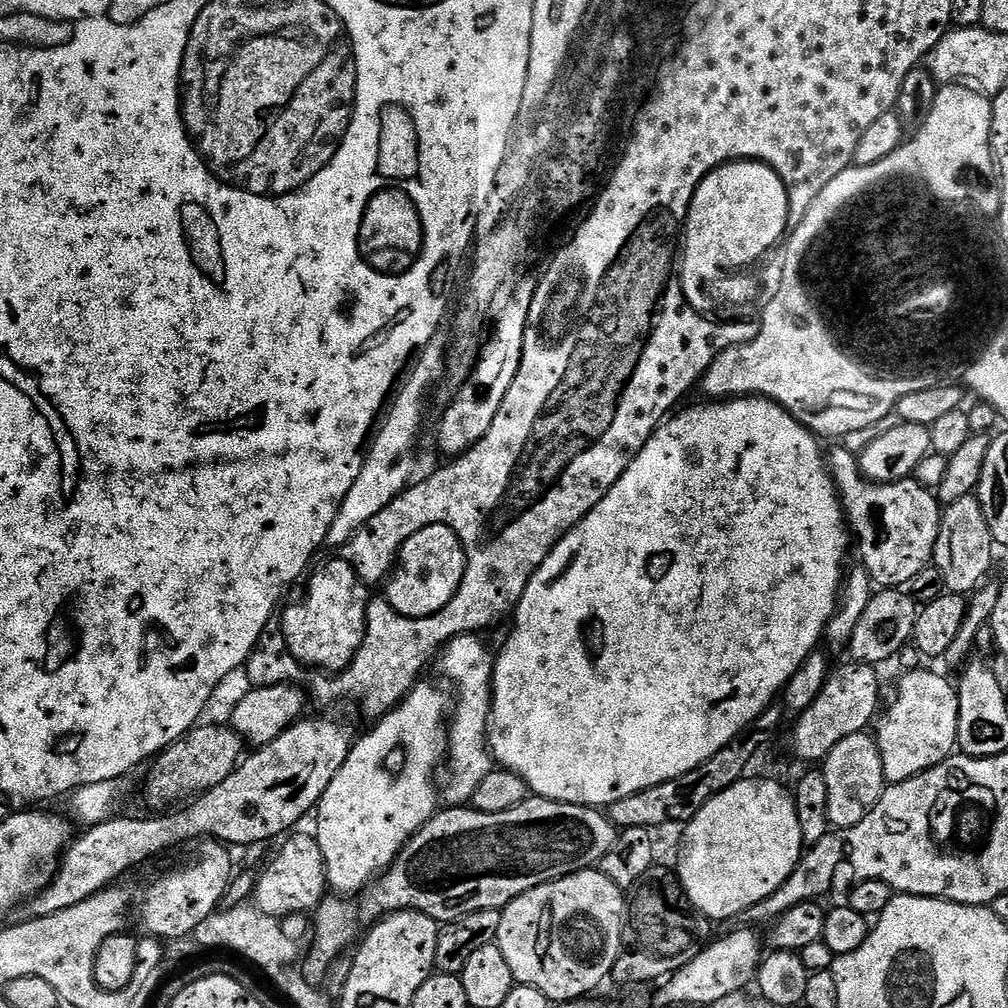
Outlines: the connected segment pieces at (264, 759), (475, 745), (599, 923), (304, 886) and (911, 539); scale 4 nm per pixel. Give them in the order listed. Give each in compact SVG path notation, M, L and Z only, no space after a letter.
M312 716L309 720L301 718L282 734L278 734L278 738L274 738L268 744L259 745L252 750L252 753L249 751L237 764L235 770L222 782L218 782L218 786L214 786L209 792L199 793L191 803L184 806L189 808L184 808L181 812L168 810L163 814L152 814L156 816L150 817L149 820L131 820L128 816L117 815L111 820L102 821L101 824L91 825L80 837L77 835L65 847L58 861L56 874L48 887L27 901L27 915L32 918L49 916L58 914L58 910L78 906L78 902L103 892L111 882L117 881L114 879L123 872L186 840L192 842L197 838L211 838L225 846L233 846L232 844L251 846L254 843L271 841L271 836L283 837L288 832L287 828L295 829L295 824L307 812L309 815L319 804L326 786L340 768L340 763L348 757L349 747L348 732L338 721L331 720L328 716Z
M476 634L455 636L449 640L444 652L444 672L456 683L456 700L454 696L454 711L450 716L450 727L446 732L446 768L452 777L448 780L448 789L443 789L442 796L448 799L447 803L452 806L464 806L471 801L474 790L478 788L478 782L486 778L490 770L490 753L488 751L488 737L486 727L488 724L488 706L492 701L492 665L493 653L488 653L486 645L480 641L481 637Z
M590 867L542 886L534 886L534 890L526 890L526 894L514 898L500 912L500 925L494 942L502 950L502 958L506 958L506 966L510 966L515 983L542 990L550 1002L571 1002L595 993L592 991L604 979L607 981L611 977L616 955L620 952L625 916L625 893L614 882L610 882L604 872Z
M293 833L292 835L294 836L292 838L287 837L282 842L285 843L280 850L280 854L275 856L274 860L265 868L259 880L258 878L256 880L254 897L256 896L257 902L262 906L262 910L266 914L279 913L278 915L281 915L283 911L286 912L290 909L298 912L310 912L319 905L325 895L324 860L321 858L319 848L317 848L315 839L309 833L308 835L298 833Z
M843 446L828 452L826 464L834 481L847 527L860 551L863 571L877 589L899 589L914 574L931 565L940 533L942 505L914 478L878 484L864 479L853 453Z

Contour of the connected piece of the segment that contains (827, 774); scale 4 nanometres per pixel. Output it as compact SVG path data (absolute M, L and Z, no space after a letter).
M866 732L852 734L838 742L824 758L822 771L826 784L829 825L838 830L857 825L873 807L886 784L880 752L875 739Z

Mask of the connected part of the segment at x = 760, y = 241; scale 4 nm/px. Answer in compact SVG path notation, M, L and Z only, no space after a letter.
M742 160L721 164L708 173L692 195L688 217L682 225L684 250L678 262L678 276L680 272L679 291L685 301L691 307L698 307L701 280L711 280L723 268L745 262L759 263L776 243L781 243L788 223L788 191L767 164Z

